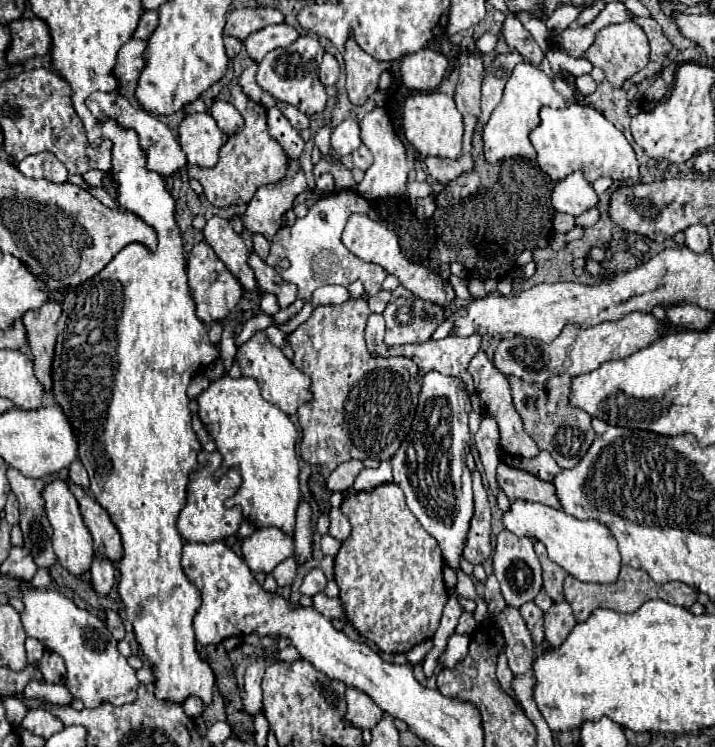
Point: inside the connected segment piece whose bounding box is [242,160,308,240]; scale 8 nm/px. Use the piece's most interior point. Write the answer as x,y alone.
265,211

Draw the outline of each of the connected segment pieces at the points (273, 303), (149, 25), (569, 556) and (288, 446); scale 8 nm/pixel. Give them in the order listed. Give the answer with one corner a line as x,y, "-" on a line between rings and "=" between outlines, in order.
264,294
262,300
260,300
260,308
262,308
264,314
270,314
270,316
274,316
274,314
280,310
278,300
276,300
274,294
=
144,12
142,18
140,18
140,24
134,32
134,38
142,38
142,40
148,40
152,36
152,32
156,30
158,26
158,12
=
518,500
512,502
510,510
504,514
504,526
516,536
538,538
546,546
548,558
560,564
570,576
574,576
580,582
614,584
618,580
622,568
618,542
612,536
612,532
598,520
578,520
556,508
=
222,376
198,396
198,414
222,454
224,468
234,468
242,476
242,486
234,496
234,504
242,508
244,518
256,528
280,528
294,534
296,508
300,504
298,488
298,430
290,416
262,398
254,378

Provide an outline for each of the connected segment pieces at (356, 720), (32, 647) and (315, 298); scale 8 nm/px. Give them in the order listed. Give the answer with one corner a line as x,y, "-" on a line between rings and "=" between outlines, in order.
346,688
348,714
346,718
360,730
372,730
384,716
384,710
358,688
=
28,638
26,640
26,652
28,652
28,662
38,662
42,658
42,652
44,652
44,646
34,640
34,638
=
322,286
318,290
314,290
312,294
312,306
320,306
320,304
342,304
350,298
348,288
344,286

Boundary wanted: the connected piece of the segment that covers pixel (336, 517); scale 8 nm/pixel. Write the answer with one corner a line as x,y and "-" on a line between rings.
332,508
330,510
330,536
334,536
336,540
346,540
350,536
350,522
348,516
340,512
340,508

